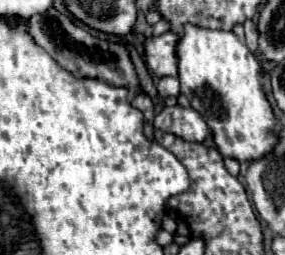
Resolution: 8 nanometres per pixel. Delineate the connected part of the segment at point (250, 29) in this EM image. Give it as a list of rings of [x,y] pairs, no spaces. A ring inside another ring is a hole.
[[[247,19],[243,23],[243,27],[245,27],[245,41],[247,41],[249,49],[255,49],[255,45],[257,45],[257,27],[255,27],[255,23],[251,19]]]

